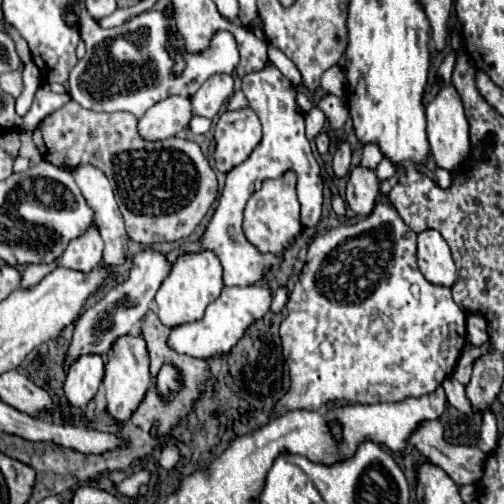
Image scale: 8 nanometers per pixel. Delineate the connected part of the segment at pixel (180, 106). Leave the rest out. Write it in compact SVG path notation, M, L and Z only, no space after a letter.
M171 96L167 100L155 104L153 108L149 108L145 112L145 116L139 118L139 134L147 142L169 140L169 138L175 138L179 132L183 132L189 126L189 120L191 120L191 102L183 96Z

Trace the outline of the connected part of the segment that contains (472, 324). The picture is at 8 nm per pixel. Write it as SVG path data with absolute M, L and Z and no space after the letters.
M467 316L467 340L475 346L481 346L489 340L485 332L485 318L483 316Z

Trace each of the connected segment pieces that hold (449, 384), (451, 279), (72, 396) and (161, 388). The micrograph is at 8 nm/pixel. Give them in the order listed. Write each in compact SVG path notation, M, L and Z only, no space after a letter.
M449 376L445 382L443 382L443 388L445 388L445 394L447 394L447 402L459 410L461 414L471 414L471 404L469 400L465 398L465 386L458 382L453 376Z
M425 230L417 236L417 260L421 274L431 284L451 288L457 282L457 270L449 246L437 230Z
M79 356L77 362L71 364L65 380L65 398L71 408L87 406L101 380L103 380L103 358L101 356Z
M163 364L163 368L155 376L155 386L157 386L157 394L165 402L173 400L179 394L179 390L183 388L181 370L175 364Z

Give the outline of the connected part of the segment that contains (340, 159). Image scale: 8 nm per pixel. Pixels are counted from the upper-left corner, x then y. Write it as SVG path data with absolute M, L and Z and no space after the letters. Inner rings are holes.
M343 140L333 156L333 170L337 176L345 176L349 172L349 164L351 164L351 146L347 140Z

